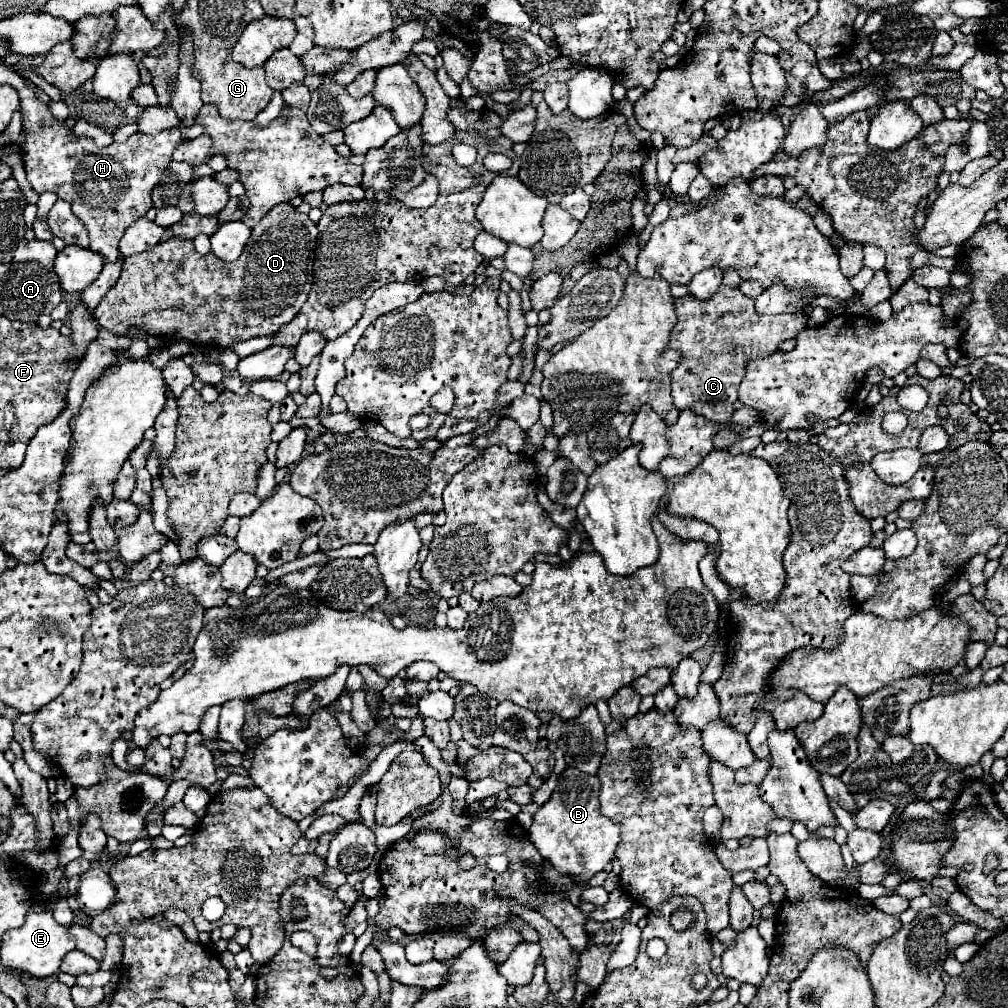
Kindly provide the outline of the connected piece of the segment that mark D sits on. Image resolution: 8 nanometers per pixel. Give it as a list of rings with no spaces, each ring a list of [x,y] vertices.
[[[277,204],[269,210],[261,222],[251,230],[251,236],[243,248],[243,254],[235,262],[223,262],[213,252],[201,256],[193,248],[193,240],[171,238],[157,244],[153,250],[129,256],[123,264],[121,278],[103,296],[93,310],[99,324],[115,336],[135,336],[137,330],[151,336],[167,336],[169,340],[189,340],[193,344],[205,344],[211,348],[231,348],[237,342],[275,334],[281,326],[289,324],[313,286],[313,258],[315,258],[317,226],[307,214],[301,214],[291,204]]]

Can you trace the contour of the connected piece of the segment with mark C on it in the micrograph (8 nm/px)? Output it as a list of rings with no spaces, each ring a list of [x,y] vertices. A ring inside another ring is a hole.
[[[721,284],[711,300],[695,300],[683,296],[675,300],[677,324],[671,330],[669,348],[679,350],[683,360],[673,372],[673,402],[679,410],[695,410],[713,422],[729,424],[737,390],[745,378],[745,366],[751,360],[773,354],[787,338],[795,338],[807,328],[805,314],[777,314],[759,316],[753,300],[743,296],[739,288]]]

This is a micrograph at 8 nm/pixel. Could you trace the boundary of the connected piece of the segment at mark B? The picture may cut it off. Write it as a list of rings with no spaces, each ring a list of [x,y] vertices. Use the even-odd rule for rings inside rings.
[[[567,768],[559,776],[551,800],[535,814],[529,840],[557,872],[571,878],[591,878],[601,872],[605,864],[613,860],[621,832],[617,824],[611,824],[611,820],[599,812],[599,778],[583,776],[583,772],[575,768]]]

